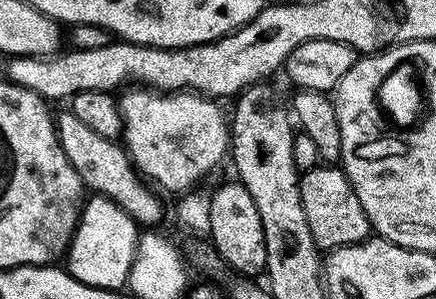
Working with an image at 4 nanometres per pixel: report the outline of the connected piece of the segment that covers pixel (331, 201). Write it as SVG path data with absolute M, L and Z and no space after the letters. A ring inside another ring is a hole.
M317 165L303 172L300 176L300 192L302 209L306 209L306 225L310 225L310 233L321 252L363 243L369 238L370 224L366 209L362 209L362 201L358 201L358 193L354 193L343 166Z

